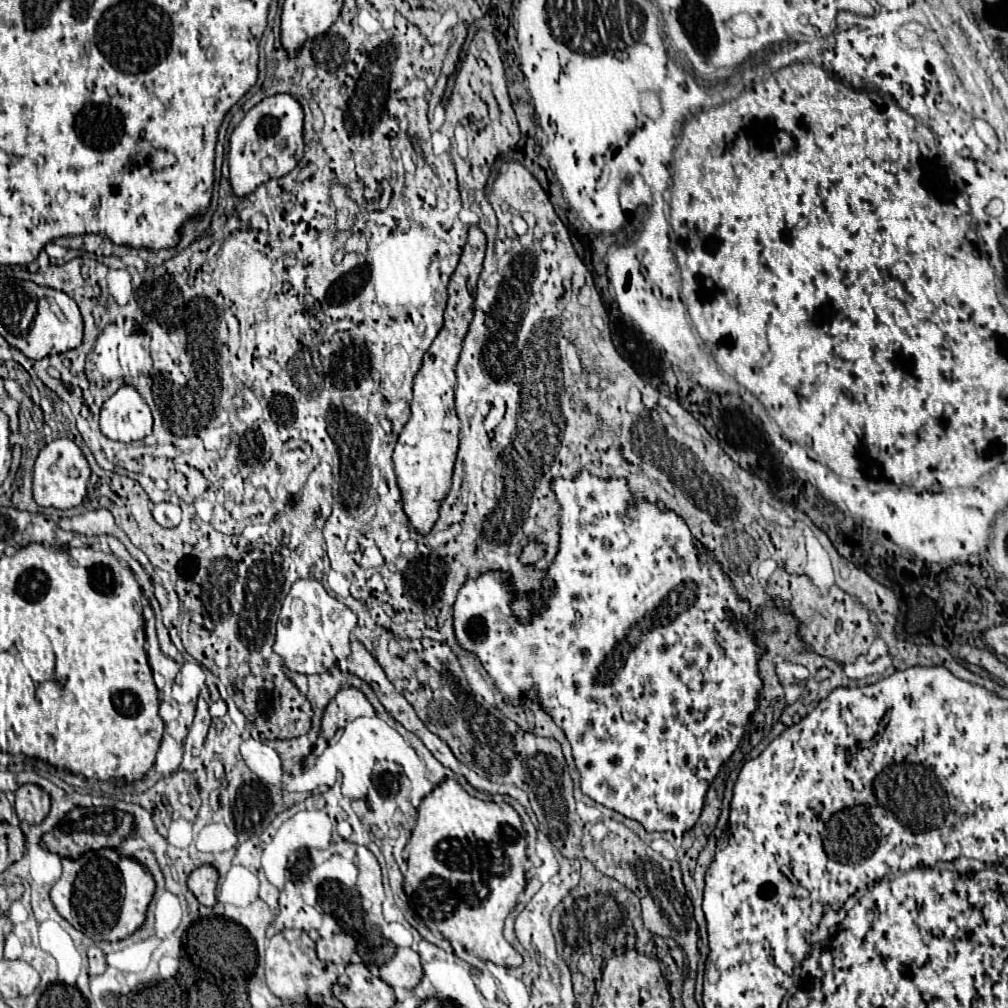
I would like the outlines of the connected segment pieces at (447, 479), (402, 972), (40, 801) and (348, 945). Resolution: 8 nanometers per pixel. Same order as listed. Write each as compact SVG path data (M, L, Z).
M471 227L467 243L463 247L461 259L457 269L449 281L449 301L445 309L445 325L423 355L421 369L413 381L413 401L411 401L411 417L403 427L399 441L393 451L393 467L401 491L403 511L409 519L411 529L421 535L427 535L435 521L439 519L439 505L449 493L453 463L457 457L457 433L459 433L459 419L455 413L455 365L461 353L463 337L469 331L469 323L473 317L473 299L475 299L475 285L481 273L485 255L485 235L481 229Z
M399 949L395 957L379 969L379 977L393 989L415 989L423 977L419 953L413 949Z
M21 785L15 791L15 811L25 823L41 823L49 813L49 795L37 785Z
M339 933L329 941L325 941L325 939L317 941L317 955L323 961L331 961L331 963L341 965L341 967L349 965L353 951L355 951L355 939L347 933Z

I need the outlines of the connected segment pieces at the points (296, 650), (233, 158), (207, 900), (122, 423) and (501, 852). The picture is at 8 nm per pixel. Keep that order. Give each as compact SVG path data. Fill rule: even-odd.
M299 579L293 583L281 605L273 651L283 659L289 671L305 675L323 673L337 661L349 657L349 641L355 625L357 615L347 605L331 597L317 579Z
M277 93L273 97L267 97L247 111L247 115L235 127L229 139L231 143L229 145L229 171L231 171L229 181L237 197L251 195L261 183L265 183L271 177L261 171L261 161L265 157L273 157L277 161L277 177L283 177L295 169L305 149L303 125L303 109L297 103L297 99L291 97L289 93Z
M201 865L191 873L189 889L199 899L199 903L203 903L207 907L217 905L217 899L215 899L217 879L219 879L219 873L217 873L217 869L213 865Z
M131 385L117 389L101 407L101 431L113 441L137 441L151 433L153 417L143 397Z
M443 779L423 801L421 801L421 805L419 805L419 815L417 815L417 825L415 825L415 829L413 829L413 833L411 833L411 837L409 837L409 841L407 841L407 863L409 863L409 869L407 869L407 873L405 873L405 883L403 883L403 887L405 887L405 893L407 893L407 899L409 899L409 905L413 907L413 913L417 915L417 917L421 917L421 921L431 929L431 927L435 927L445 939L447 939L451 945L453 945L453 950L461 951L462 949L467 949L467 951L471 951L473 955L477 955L479 959L483 959L483 961L491 961L491 963L495 963L495 965L503 965L503 967L519 967L521 963L523 963L523 959L521 959L521 955L505 941L505 937L503 937L503 921L505 921L505 917L515 909L515 905L517 905L517 897L519 897L519 893L525 889L525 863L527 863L527 853L525 853L525 849L527 849L527 843L525 843L525 831L523 831L523 827L521 827L521 819L519 819L519 815L517 815L517 811L511 807L511 805L507 805L507 803L493 803L493 801L481 801L481 799L475 799L475 797L471 797L455 779Z

